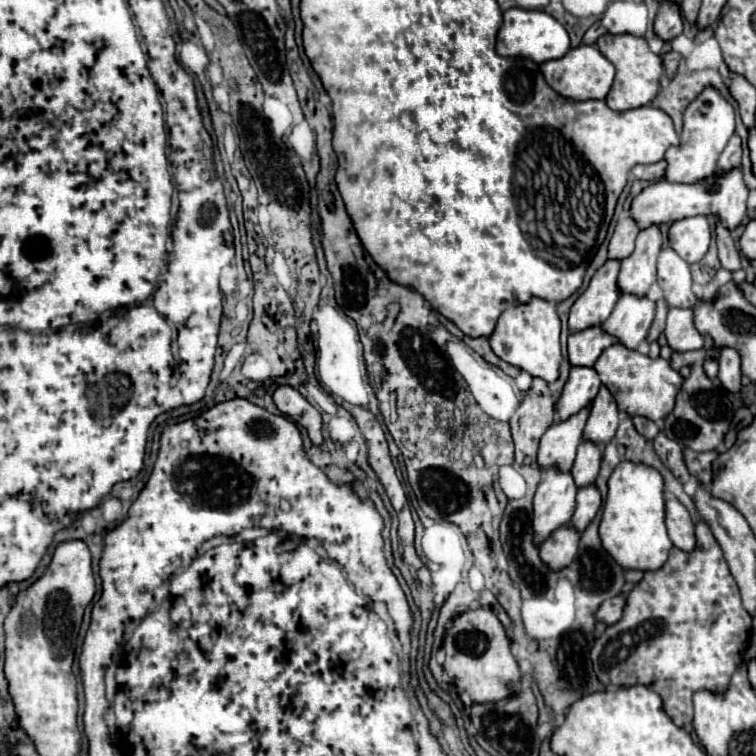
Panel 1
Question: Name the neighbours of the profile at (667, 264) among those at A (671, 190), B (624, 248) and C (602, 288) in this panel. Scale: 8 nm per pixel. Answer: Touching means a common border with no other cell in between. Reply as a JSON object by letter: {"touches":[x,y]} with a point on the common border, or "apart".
{"A":"apart","B":"apart","C":"apart"}

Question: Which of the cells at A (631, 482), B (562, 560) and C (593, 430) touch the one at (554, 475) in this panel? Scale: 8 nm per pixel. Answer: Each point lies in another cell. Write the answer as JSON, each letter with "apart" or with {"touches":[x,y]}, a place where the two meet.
{"A":"apart","B":{"touches":[551,532]},"C":"apart"}

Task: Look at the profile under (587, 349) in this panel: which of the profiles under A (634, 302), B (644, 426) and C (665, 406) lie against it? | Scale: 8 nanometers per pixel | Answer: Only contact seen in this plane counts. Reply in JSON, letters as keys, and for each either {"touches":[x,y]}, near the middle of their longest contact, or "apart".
{"A":{"touches":[611,333]},"B":"apart","C":{"touches":[603,351]}}

